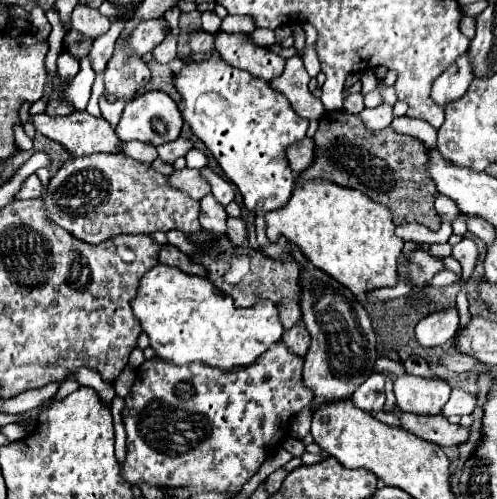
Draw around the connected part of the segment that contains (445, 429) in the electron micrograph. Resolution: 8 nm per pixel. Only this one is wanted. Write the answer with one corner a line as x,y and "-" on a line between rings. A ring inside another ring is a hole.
397,406
391,412
401,420
401,426
415,436
429,440
439,446
457,446
467,440
469,428
461,428
457,424
449,424
443,416
421,416
421,414
405,414
397,410

